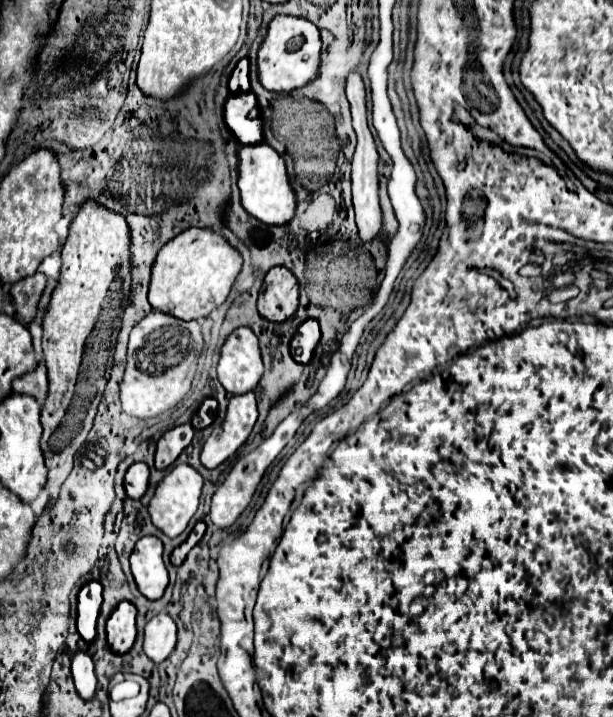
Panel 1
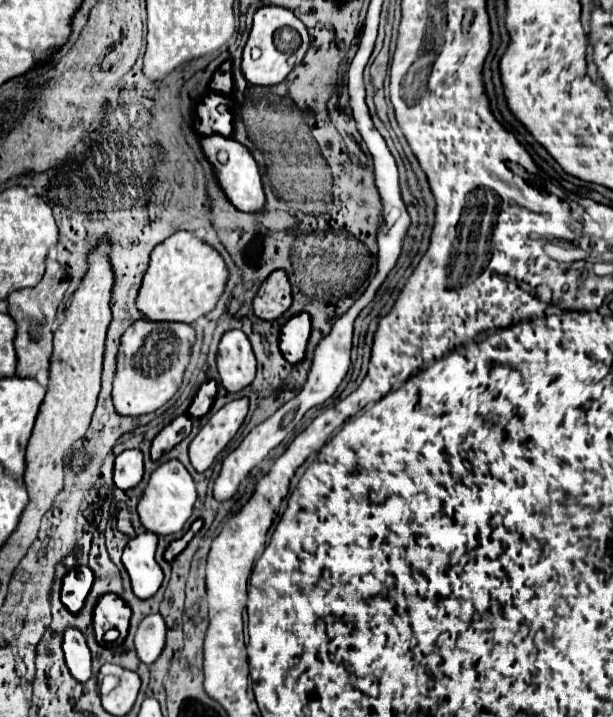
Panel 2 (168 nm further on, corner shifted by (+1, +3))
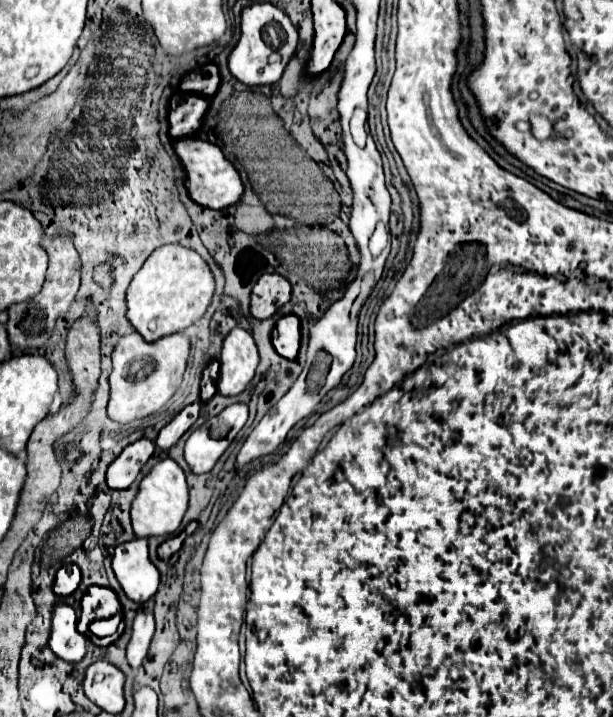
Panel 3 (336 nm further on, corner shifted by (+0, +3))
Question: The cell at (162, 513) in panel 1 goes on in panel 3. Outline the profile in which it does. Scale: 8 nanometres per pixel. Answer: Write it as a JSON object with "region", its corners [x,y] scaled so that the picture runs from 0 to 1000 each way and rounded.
{"region":[[[277,639],[258,644],[241,664],[228,672],[225,692],[215,700],[215,736],[222,750],[241,748],[277,748],[290,739],[300,717],[307,711],[307,675],[300,656]]]}

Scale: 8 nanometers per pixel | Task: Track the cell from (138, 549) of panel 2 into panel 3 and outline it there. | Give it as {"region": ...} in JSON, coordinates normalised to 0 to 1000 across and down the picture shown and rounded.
{"region":[[[238,750],[192,759],[186,767],[183,792],[199,823],[219,840],[241,840],[261,817],[261,798],[241,775]]]}

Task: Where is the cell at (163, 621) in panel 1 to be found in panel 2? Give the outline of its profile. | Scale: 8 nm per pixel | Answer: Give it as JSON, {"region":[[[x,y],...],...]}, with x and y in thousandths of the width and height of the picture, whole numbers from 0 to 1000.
{"region":[[[243,856],[230,865],[220,884],[220,909],[233,926],[246,926],[256,921],[259,909],[269,901],[272,873],[263,856]]]}

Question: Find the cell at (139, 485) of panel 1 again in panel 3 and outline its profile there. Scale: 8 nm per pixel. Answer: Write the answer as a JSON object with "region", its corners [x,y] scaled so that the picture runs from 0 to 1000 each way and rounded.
{"region":[[[232,611],[219,619],[209,619],[196,636],[176,650],[173,658],[173,672],[179,681],[189,683],[202,683],[212,681],[215,672],[222,669],[222,664],[228,661],[232,650],[238,647],[238,642],[248,636],[251,630],[251,616]]]}

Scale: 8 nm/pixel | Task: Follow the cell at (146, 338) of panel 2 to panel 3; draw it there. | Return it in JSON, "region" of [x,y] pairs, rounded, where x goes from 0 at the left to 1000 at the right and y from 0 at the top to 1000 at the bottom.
{"region":[[[225,463],[199,469],[183,491],[186,516],[179,522],[176,583],[196,591],[209,591],[258,575],[294,541],[307,497],[310,474],[297,463],[268,469],[254,477],[238,477]]]}

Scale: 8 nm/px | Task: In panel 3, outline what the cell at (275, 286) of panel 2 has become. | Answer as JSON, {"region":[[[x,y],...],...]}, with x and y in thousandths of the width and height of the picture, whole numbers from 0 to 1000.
{"region":[[[427,382],[411,404],[408,438],[431,446],[450,438],[467,421],[473,421],[473,393],[457,382]]]}

